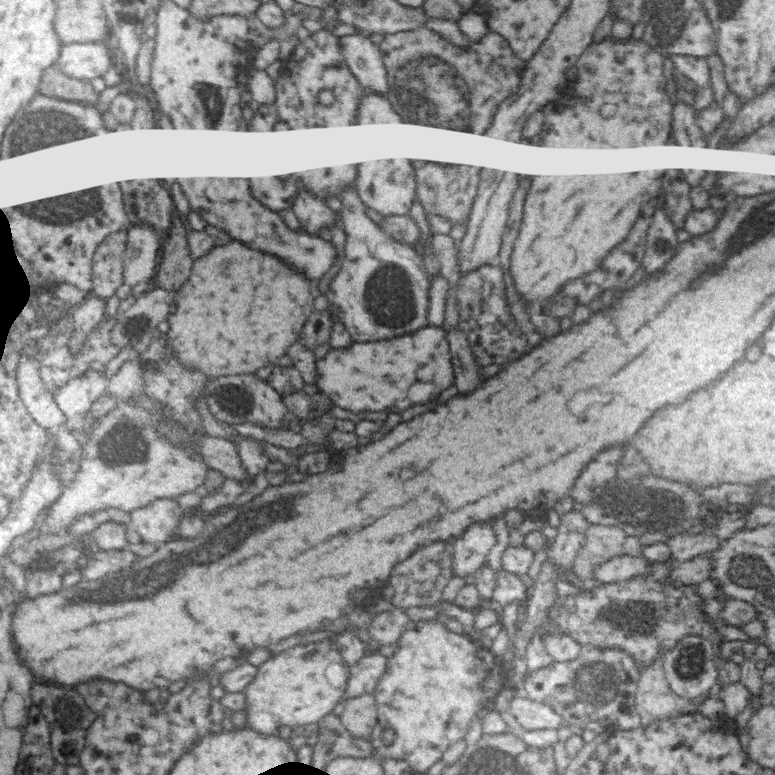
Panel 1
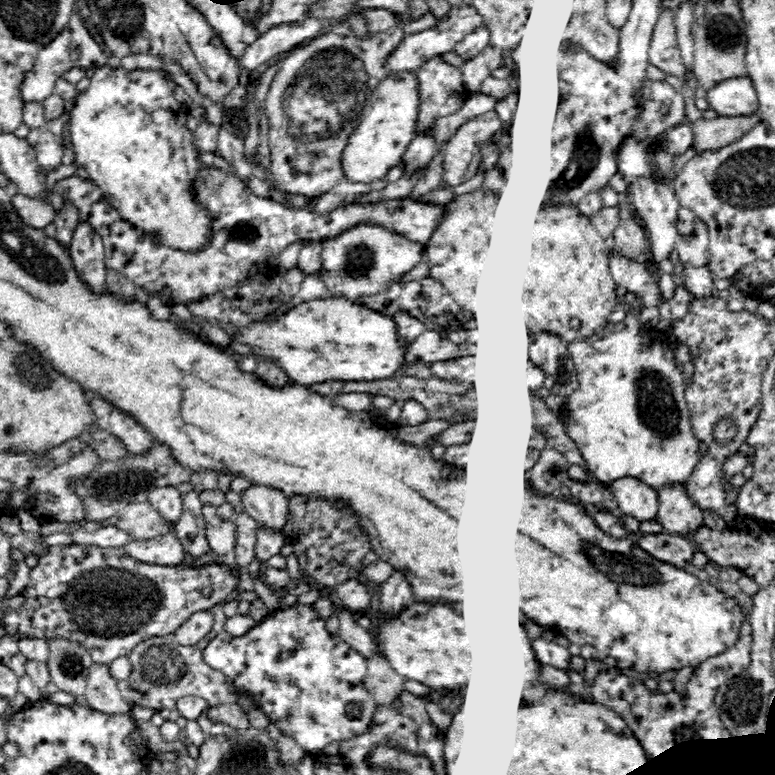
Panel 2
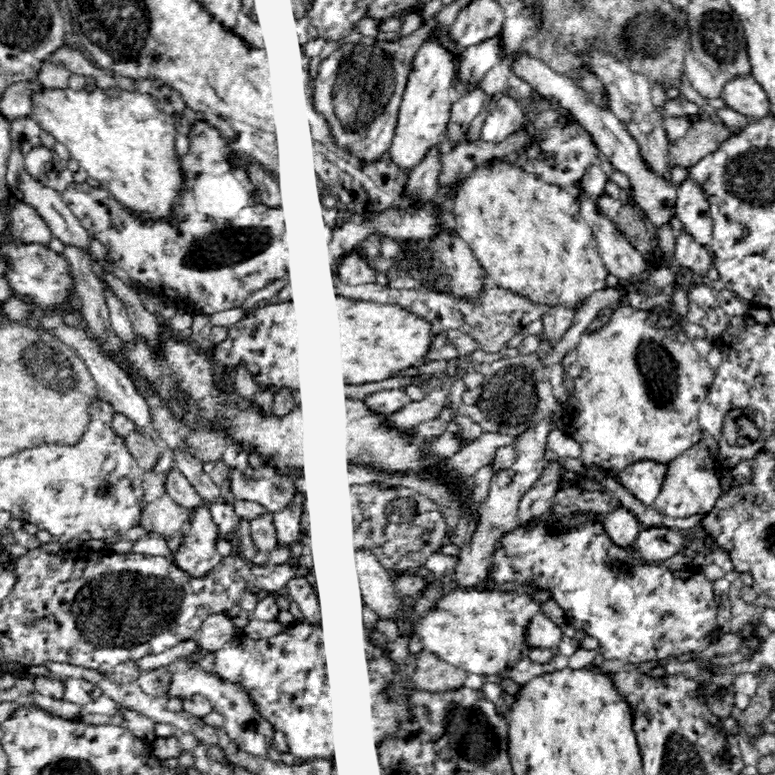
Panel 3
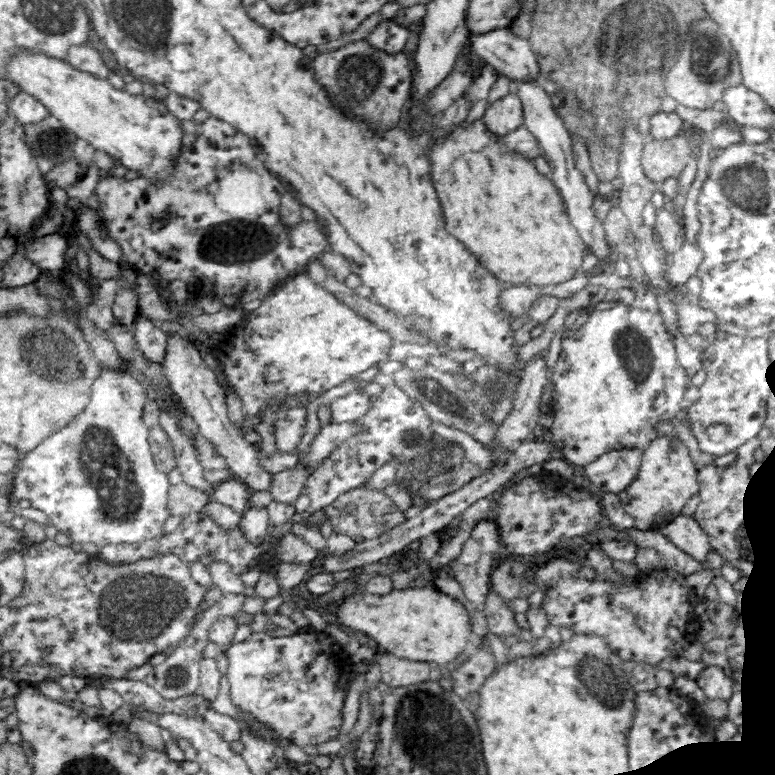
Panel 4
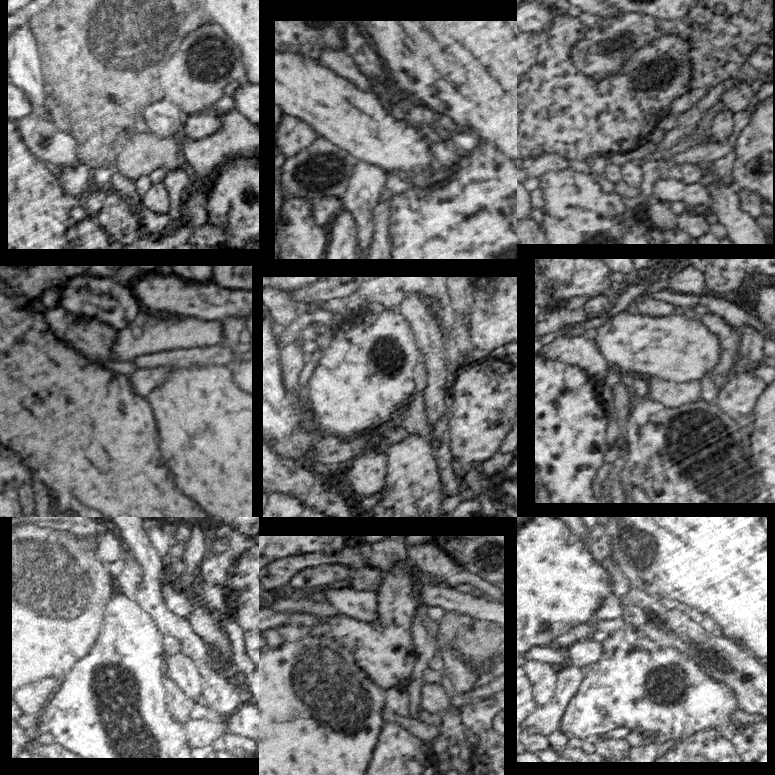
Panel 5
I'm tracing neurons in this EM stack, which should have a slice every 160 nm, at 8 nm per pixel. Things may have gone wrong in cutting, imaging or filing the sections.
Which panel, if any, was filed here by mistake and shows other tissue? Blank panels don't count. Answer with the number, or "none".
none

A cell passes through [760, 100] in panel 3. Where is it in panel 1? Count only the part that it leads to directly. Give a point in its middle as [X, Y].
[87, 62]

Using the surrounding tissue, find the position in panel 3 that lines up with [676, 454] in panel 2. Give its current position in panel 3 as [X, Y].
[690, 448]

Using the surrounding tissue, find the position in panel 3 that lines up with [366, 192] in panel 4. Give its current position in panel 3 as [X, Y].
[377, 191]

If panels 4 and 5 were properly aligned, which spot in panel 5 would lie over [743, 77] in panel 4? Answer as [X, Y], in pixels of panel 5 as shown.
[234, 67]

